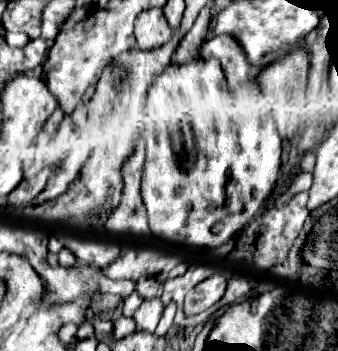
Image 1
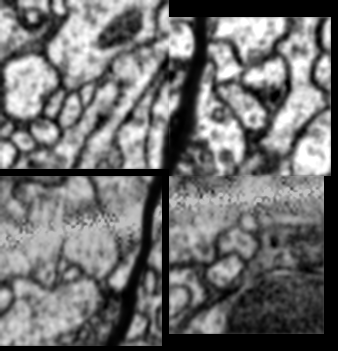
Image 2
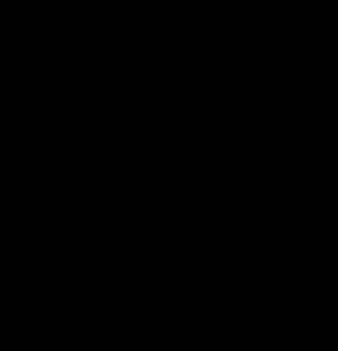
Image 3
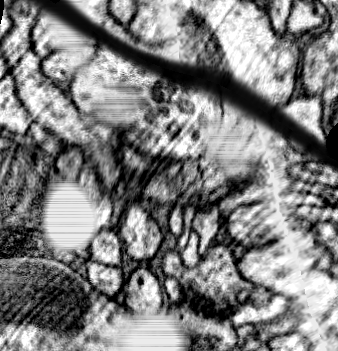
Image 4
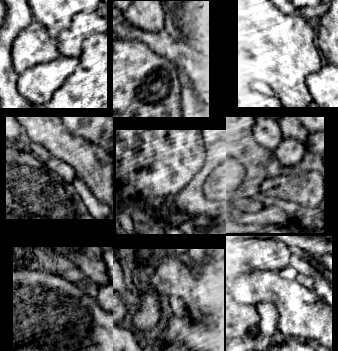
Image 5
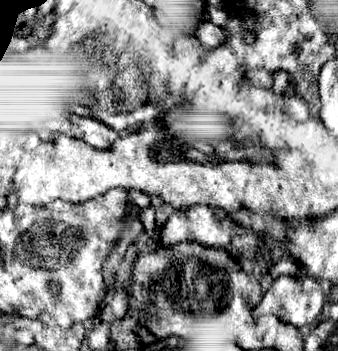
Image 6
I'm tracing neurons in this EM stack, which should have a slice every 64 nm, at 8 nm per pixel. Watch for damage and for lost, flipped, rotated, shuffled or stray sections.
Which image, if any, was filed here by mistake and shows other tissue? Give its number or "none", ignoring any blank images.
6

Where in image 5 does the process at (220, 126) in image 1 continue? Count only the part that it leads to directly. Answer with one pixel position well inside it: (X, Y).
(118, 107)

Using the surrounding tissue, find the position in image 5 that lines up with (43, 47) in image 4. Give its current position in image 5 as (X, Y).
(25, 63)

